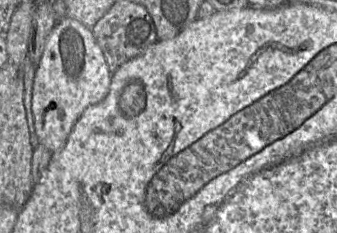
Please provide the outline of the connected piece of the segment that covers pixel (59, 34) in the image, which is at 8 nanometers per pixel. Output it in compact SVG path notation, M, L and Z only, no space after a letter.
M69 16L59 20L46 41L33 83L32 112L40 144L51 153L62 150L84 110L108 95L111 79L92 29Z

